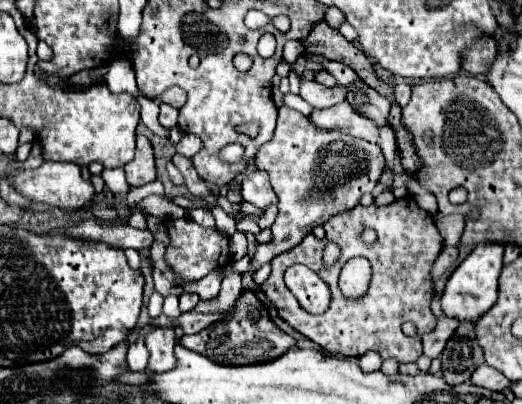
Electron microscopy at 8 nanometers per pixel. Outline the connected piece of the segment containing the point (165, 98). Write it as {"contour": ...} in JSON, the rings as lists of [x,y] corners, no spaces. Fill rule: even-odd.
{"contour":[[[173,86],[173,88],[165,90],[165,94],[159,96],[159,102],[167,102],[167,104],[171,104],[175,108],[181,108],[187,102],[187,92],[183,88],[179,88],[179,86]]]}

